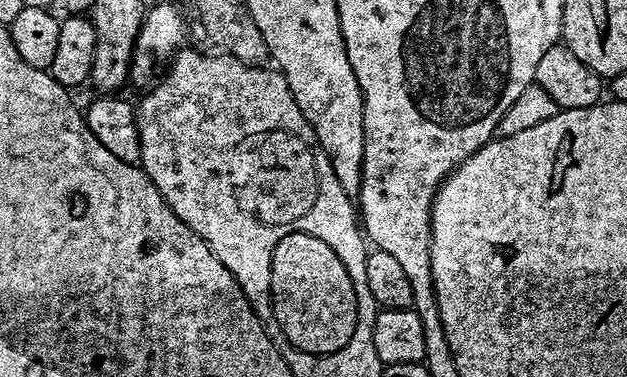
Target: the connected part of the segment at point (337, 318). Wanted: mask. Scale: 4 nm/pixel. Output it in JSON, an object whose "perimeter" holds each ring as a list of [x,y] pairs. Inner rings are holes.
{"perimeter":[[[286,234],[273,251],[270,266],[270,297],[279,332],[298,351],[330,355],[351,340],[358,320],[355,286],[327,242],[311,234]]]}

